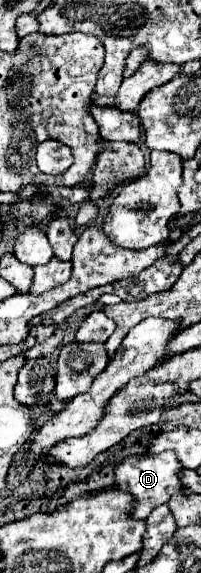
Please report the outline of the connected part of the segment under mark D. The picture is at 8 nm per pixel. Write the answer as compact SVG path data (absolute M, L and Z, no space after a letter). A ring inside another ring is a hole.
M160 453L160 455L132 455L126 457L118 467L116 467L116 481L112 487L120 489L120 491L128 491L136 497L136 505L132 509L132 517L134 519L146 519L148 513L152 509L156 509L158 505L164 505L172 495L176 495L182 489L182 481L178 477L178 473L184 467L180 465L180 459L176 457L176 453Z

